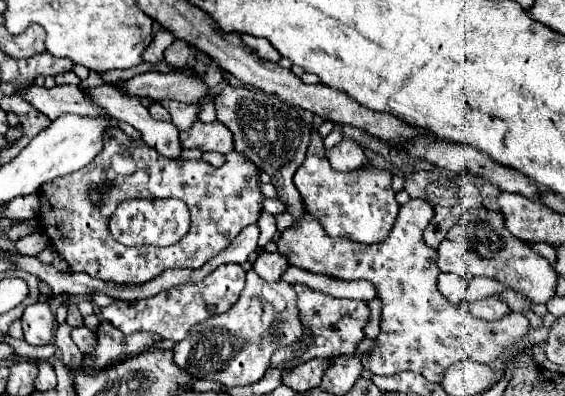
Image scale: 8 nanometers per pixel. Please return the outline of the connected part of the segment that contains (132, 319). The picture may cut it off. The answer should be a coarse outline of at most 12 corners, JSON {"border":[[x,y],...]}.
{"border":[[239,264],[199,284],[101,310],[123,334],[179,342],[227,312],[245,286]]}

